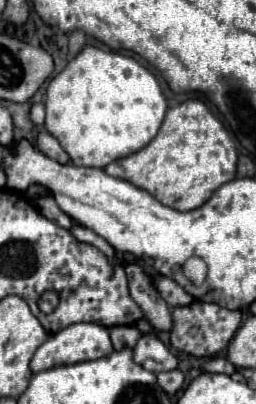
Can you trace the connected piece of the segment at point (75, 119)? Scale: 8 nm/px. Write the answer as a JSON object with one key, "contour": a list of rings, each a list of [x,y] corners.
{"contour":[[[85,46],[67,66],[59,72],[47,86],[45,94],[45,128],[51,136],[59,140],[63,150],[71,156],[71,162],[77,166],[105,168],[113,160],[125,158],[149,144],[157,134],[163,116],[167,112],[165,96],[155,80],[155,76],[141,66],[135,58],[123,56],[117,52],[107,52],[97,46]]]}

